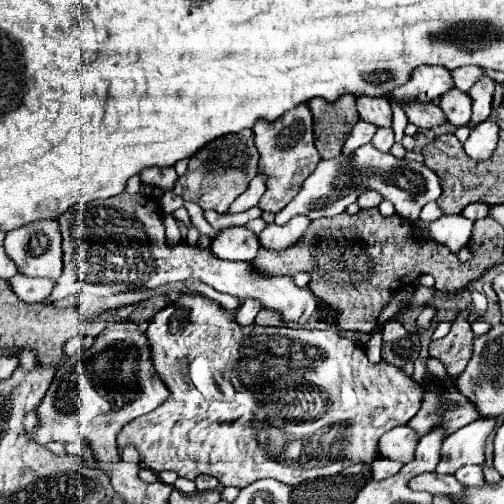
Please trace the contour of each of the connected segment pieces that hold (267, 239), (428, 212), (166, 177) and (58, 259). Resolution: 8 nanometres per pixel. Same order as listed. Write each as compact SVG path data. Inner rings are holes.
M297 215L293 217L287 225L277 225L277 223L269 223L261 233L259 233L259 243L263 247L269 249L287 249L289 245L293 245L299 237L303 237L303 233L309 227L309 217L305 215Z
M427 203L419 215L424 221L435 221L440 217L443 217L443 211L437 207L437 203Z
M151 167L151 169L145 169L141 171L141 181L145 185L155 185L155 187L161 187L161 189L171 189L171 185L177 181L177 173L173 167Z
M35 221L15 231L9 231L5 237L5 251L13 259L21 275L55 281L63 273L63 249L57 221Z

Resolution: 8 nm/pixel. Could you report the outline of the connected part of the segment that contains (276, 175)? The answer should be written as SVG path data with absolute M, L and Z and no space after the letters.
M301 103L301 107L295 107L273 123L265 123L265 119L259 119L253 127L253 133L255 145L261 155L259 171L267 175L267 191L259 199L257 207L261 207L263 211L279 213L287 203L293 201L293 197L301 191L303 181L321 161L319 151L313 145L313 113L309 111L307 103Z

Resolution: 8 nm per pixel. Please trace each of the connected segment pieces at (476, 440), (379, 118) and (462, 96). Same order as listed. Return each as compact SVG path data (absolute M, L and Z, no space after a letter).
M477 419L451 433L443 443L441 461L435 471L453 475L463 465L483 465L485 441L495 431L495 425L497 419Z
M357 97L357 111L363 121L369 121L377 127L391 127L393 125L393 109L385 97Z
M449 89L443 97L441 97L441 109L447 115L447 121L451 125L467 125L471 119L471 99L467 93L459 91L459 89Z

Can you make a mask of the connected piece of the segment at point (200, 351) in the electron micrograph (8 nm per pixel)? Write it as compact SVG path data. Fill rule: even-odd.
M181 295L177 301L169 303L169 307L163 307L153 321L149 323L147 329L147 339L151 343L151 353L153 353L153 363L155 371L161 377L161 381L169 389L169 399L153 409L147 415L141 415L133 421L129 421L121 433L117 435L117 445L123 449L125 445L135 445L135 449L141 455L141 461L147 469L153 469L155 473L171 469L179 477L195 479L199 475L213 475L219 479L223 487L247 487L259 479L277 479L287 485L299 485L303 481L319 479L319 477L335 477L339 475L345 467L357 465L357 463L371 463L377 459L377 441L385 431L391 431L393 427L407 425L419 411L421 399L423 399L423 387L413 381L401 367L393 367L393 363L379 361L377 365L371 365L365 349L359 347L355 341L343 337L339 331L329 329L329 331L305 331L305 329L289 329L289 327L259 327L259 325L249 325L243 327L235 321L233 311L223 309L219 303L203 297L203 295ZM289 447L301 447L297 461L289 461Z

